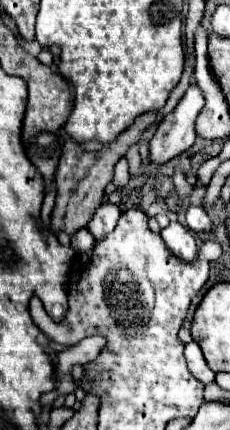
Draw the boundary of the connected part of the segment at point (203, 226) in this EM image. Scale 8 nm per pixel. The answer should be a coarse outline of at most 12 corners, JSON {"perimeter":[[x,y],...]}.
{"perimeter":[[202,206],[186,210],[186,224],[192,230],[212,230],[212,220]]}

